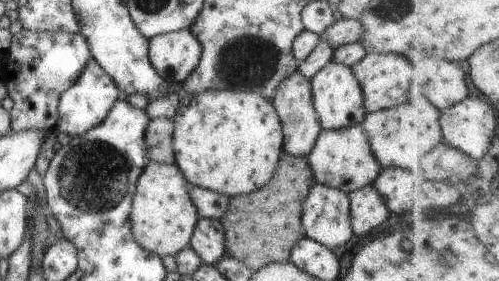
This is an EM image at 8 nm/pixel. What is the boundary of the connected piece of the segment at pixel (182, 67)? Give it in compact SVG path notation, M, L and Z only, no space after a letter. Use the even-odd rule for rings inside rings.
M190 28L149 39L149 58L164 81L182 83L197 68L202 44Z

